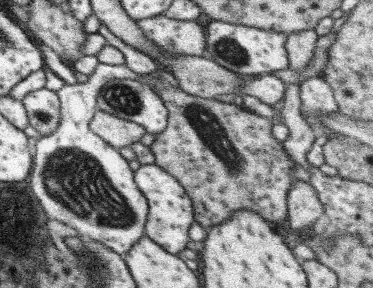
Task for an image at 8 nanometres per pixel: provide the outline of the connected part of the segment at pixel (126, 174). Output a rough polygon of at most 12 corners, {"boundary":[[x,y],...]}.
{"boundary":[[98,63],[56,91],[29,190],[47,218],[121,255],[147,201],[118,149],[90,129],[97,93],[140,78]]}

